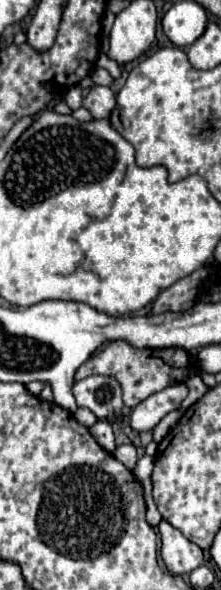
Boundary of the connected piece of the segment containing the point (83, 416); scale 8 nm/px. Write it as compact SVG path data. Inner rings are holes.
M77 408L75 418L79 420L79 424L83 424L83 426L87 426L87 428L97 422L97 416L95 416L91 410L87 410L87 408Z

